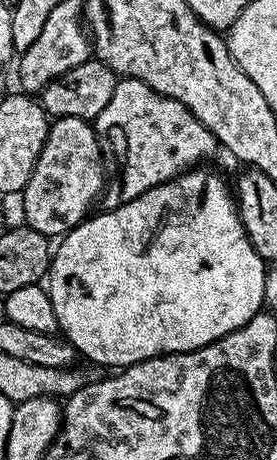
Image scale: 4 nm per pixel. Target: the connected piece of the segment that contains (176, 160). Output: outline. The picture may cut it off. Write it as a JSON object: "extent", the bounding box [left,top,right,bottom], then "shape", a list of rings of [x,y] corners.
{"extent":[93,78,220,211],"shape":[[[119,78],[116,93],[112,93],[112,101],[104,105],[104,113],[100,113],[93,124],[100,141],[102,164],[106,167],[106,186],[102,188],[100,203],[107,211],[140,197],[140,193],[148,193],[148,189],[167,183],[183,171],[205,164],[202,162],[212,158],[214,150],[220,147],[214,134],[184,104],[156,93],[156,89],[144,85],[144,81],[139,79]]]}

